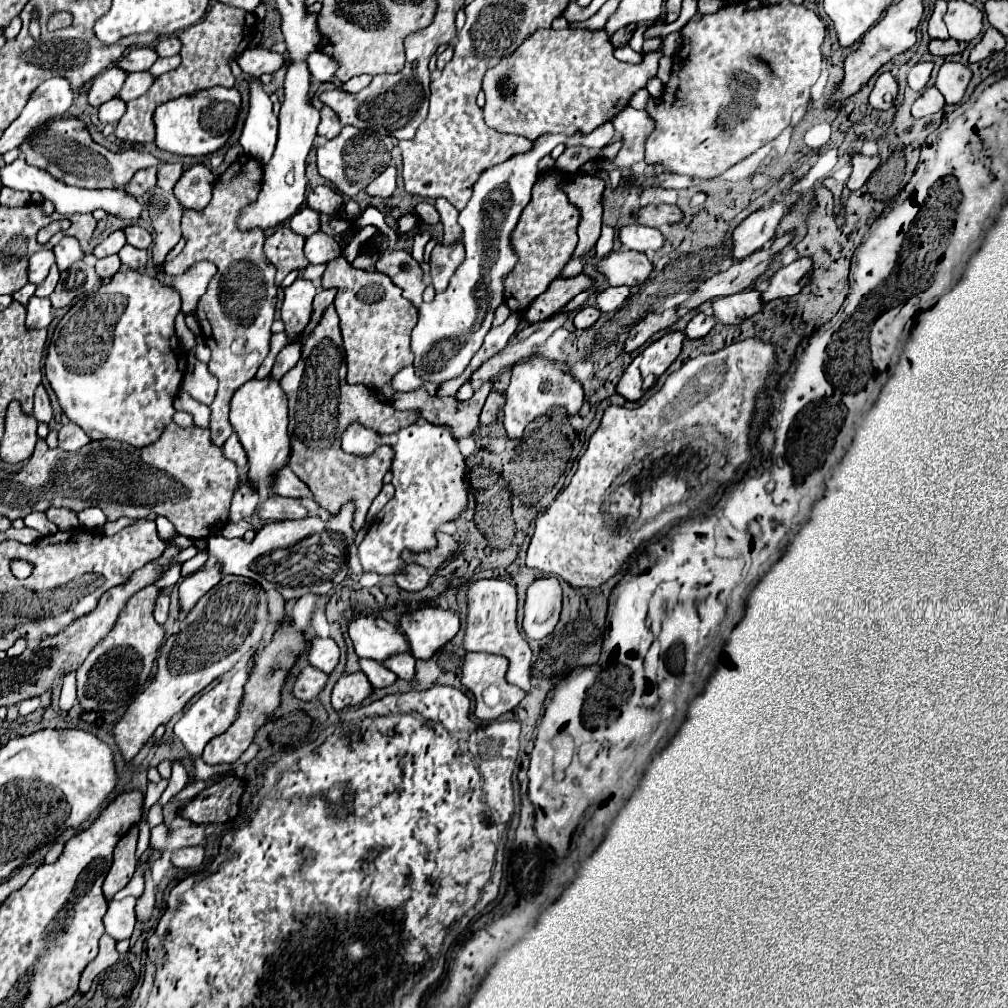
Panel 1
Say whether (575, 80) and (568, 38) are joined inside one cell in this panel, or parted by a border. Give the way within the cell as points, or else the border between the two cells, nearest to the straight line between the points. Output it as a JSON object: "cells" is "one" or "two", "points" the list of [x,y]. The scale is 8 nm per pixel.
{"cells":"one","points":[[562,63]]}

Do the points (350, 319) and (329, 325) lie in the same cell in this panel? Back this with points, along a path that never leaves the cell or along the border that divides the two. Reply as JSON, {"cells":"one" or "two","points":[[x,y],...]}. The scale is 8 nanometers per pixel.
{"cells":"two","points":[[335,308],[340,319],[340,330],[346,353],[348,367],[348,370],[346,370],[347,383],[363,384],[377,391]]}

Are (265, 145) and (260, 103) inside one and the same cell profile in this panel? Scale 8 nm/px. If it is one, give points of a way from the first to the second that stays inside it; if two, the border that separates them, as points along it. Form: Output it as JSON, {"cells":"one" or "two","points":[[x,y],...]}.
{"cells":"one","points":[[260,125]]}

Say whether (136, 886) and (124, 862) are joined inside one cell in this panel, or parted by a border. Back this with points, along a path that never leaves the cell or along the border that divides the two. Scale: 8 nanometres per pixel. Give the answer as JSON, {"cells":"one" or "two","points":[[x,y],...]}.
{"cells":"two","points":[[114,900],[115,895],[131,881],[139,863]]}

